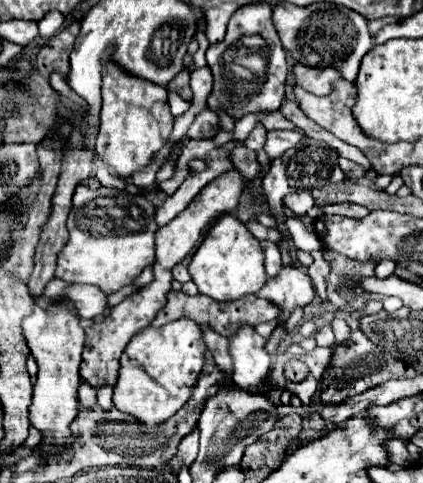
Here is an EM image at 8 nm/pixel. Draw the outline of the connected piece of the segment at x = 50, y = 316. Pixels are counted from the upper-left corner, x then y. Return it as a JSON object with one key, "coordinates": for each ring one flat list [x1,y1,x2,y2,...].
{"coordinates":[[64,301,48,311,34,307,34,313,22,323,28,347,38,363,38,379,34,385,30,423,42,433,42,457,50,455,54,449,64,449,74,441,70,423,78,415,78,385,80,385,80,363,84,349,84,329,78,325,76,311,72,303]]}

